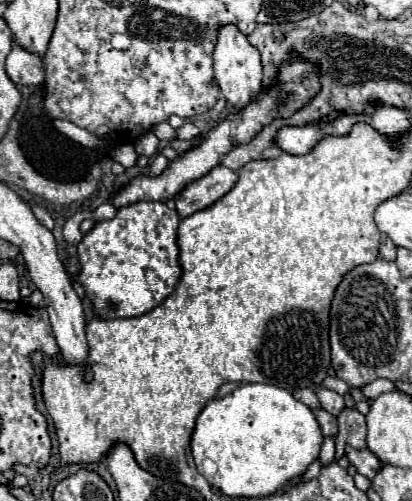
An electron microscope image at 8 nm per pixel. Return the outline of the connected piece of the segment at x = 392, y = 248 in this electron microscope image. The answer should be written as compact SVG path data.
M382 235L382 239L380 239L380 257L386 261L396 259L396 245L392 243L392 239L388 235Z

